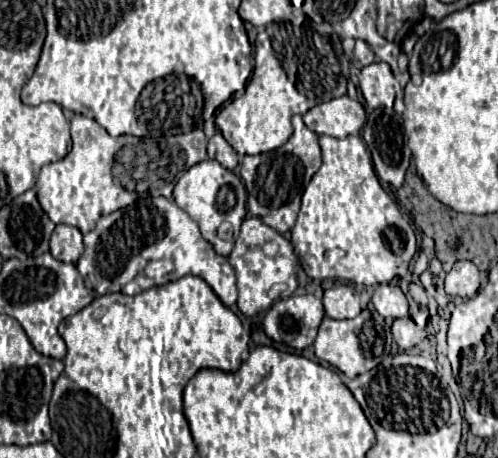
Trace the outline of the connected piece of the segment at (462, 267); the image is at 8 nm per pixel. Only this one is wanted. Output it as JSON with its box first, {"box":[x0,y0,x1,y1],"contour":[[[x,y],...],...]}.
{"box":[446,261,480,297],"contour":[[[458,261],[446,275],[446,293],[454,297],[474,297],[480,287],[480,271],[472,261]]]}

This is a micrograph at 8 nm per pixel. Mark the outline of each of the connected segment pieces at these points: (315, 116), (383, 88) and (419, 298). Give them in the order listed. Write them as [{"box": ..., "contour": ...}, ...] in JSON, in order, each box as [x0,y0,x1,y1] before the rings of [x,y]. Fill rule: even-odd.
[{"box":[304,95,366,139],"contour":[[[348,95],[320,103],[304,115],[304,123],[310,131],[338,139],[358,133],[364,121],[366,121],[364,107],[360,105],[360,101],[350,99]]]},{"box":[360,63,396,109],"contour":[[[386,63],[368,65],[360,71],[360,91],[370,109],[392,107],[396,99],[396,79]]]},{"box":[409,283,428,308],"contour":[[[411,283],[409,286],[409,293],[421,307],[427,308],[428,299],[422,285]]]}]

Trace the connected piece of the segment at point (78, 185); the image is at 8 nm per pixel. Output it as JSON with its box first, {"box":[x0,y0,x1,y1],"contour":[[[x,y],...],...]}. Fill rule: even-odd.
{"box":[36,115,208,233],"contour":[[[74,115],[71,120],[70,132],[72,143],[74,143],[72,151],[62,161],[48,163],[48,165],[42,167],[42,171],[38,175],[38,181],[36,181],[36,193],[38,193],[40,205],[42,205],[44,213],[50,217],[50,221],[72,225],[72,227],[80,229],[82,233],[92,231],[96,221],[100,219],[100,215],[106,215],[106,213],[118,211],[118,209],[128,207],[128,205],[134,205],[138,200],[137,193],[156,195],[156,193],[160,193],[160,189],[165,188],[163,196],[170,198],[176,179],[180,179],[182,173],[186,173],[192,165],[208,159],[208,155],[206,155],[208,137],[199,127],[195,127],[188,133],[180,133],[176,137],[160,137],[160,139],[148,137],[148,139],[142,139],[142,137],[122,135],[120,139],[114,139],[94,119],[84,117],[84,115]],[[112,175],[114,175],[114,181],[118,181],[124,189],[134,189],[134,192],[124,191],[124,189],[116,187],[112,183]]]}

